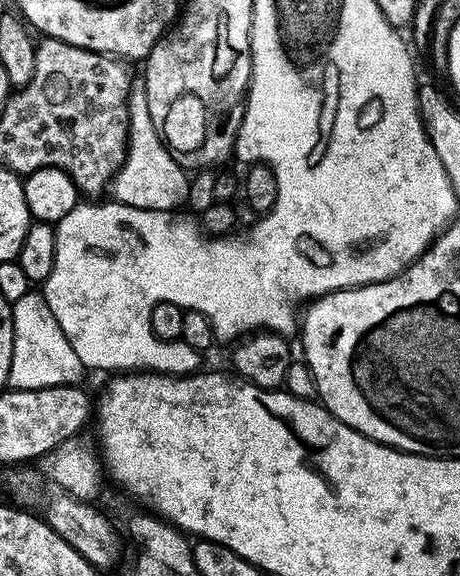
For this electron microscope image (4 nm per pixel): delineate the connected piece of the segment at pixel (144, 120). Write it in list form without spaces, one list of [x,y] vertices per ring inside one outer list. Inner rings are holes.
[[[132,84],[127,110],[129,111],[127,154],[125,163],[111,183],[110,192],[114,200],[122,205],[149,211],[182,210],[184,208],[182,205],[186,203],[187,196],[191,193],[191,181],[187,178],[190,176],[188,170],[175,162],[173,155],[159,138],[157,127],[153,127],[153,119],[149,115],[149,99],[142,84]]]

